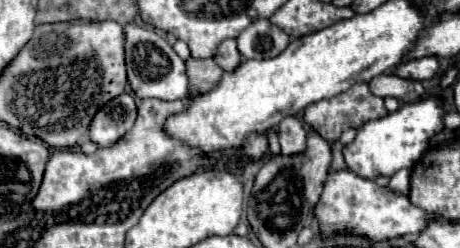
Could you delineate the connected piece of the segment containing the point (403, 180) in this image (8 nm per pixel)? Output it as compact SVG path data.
M399 170L397 174L391 176L389 188L391 190L397 190L401 194L407 194L409 192L409 176L411 176L411 170Z

